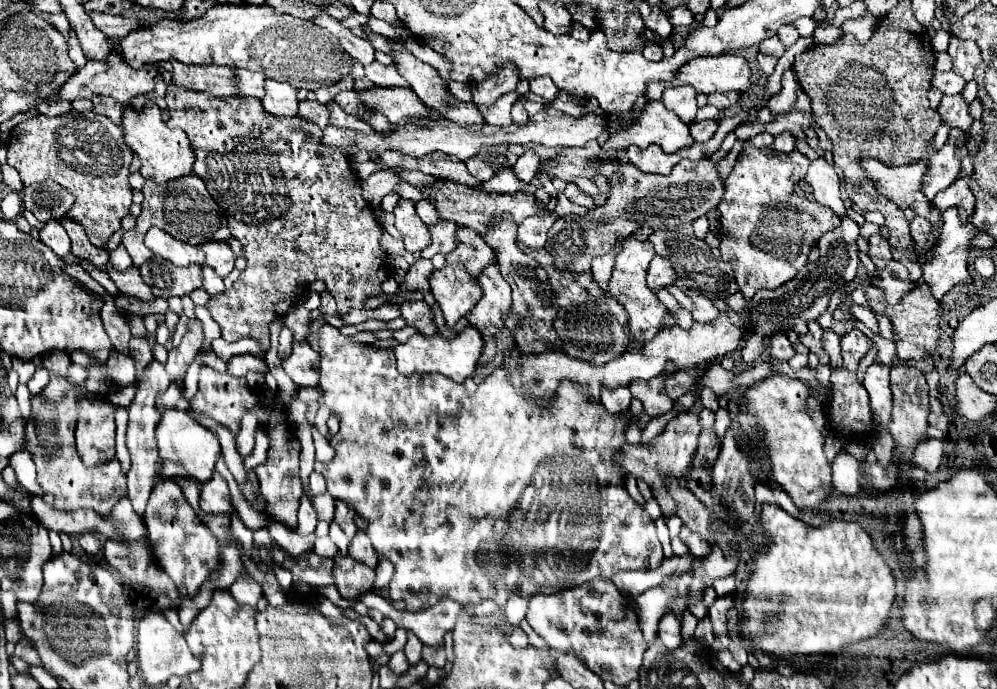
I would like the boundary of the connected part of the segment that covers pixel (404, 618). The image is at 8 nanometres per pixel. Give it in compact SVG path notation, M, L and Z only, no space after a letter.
M443 598L435 606L417 612L395 610L389 604L383 606L383 614L387 618L391 618L397 626L413 632L423 644L431 646L443 642L443 634L455 626L461 610L463 606L459 602L453 602L451 598Z

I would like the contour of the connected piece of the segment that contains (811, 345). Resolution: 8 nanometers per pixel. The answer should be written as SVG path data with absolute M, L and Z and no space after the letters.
M811 322L809 324L809 332L805 336L801 336L801 344L805 344L813 354L819 356L821 364L829 364L829 356L823 352L823 344L821 344L821 336L823 336L823 328L819 326L819 322Z

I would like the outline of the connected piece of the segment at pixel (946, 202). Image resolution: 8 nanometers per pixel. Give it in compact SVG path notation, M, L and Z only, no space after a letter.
M973 174L971 176L963 176L957 178L949 188L937 192L937 196L933 198L933 204L939 210L945 210L949 206L957 206L961 216L969 216L973 214L975 208L975 196L971 192L971 182L973 182Z

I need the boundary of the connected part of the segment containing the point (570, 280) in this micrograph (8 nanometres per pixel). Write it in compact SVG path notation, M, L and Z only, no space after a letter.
M523 248L525 252L529 252L537 262L539 266L545 268L547 272L547 278L549 278L549 286L551 290L555 292L557 296L557 302L559 302L559 316L555 320L555 330L559 332L559 336L565 340L565 352L573 358L579 358L579 360L585 360L585 362L591 362L591 364L605 364L609 360L615 360L617 356L621 356L625 352L625 344L629 342L629 334L625 332L625 310L621 306L617 306L617 302L613 302L613 298L609 294L603 294L599 290L599 286L595 284L593 276L591 274L569 274L569 272L559 272L555 270L553 262L551 262L551 256L541 248L541 250L527 250Z

